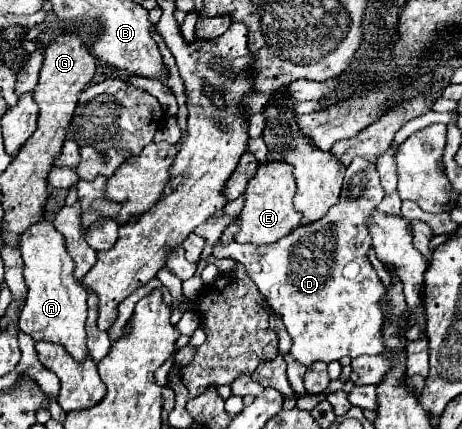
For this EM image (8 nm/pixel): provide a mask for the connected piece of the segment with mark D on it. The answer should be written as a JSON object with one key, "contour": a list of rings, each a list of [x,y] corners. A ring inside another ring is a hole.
{"contour":[[[354,158],[346,170],[338,206],[330,208],[320,220],[294,228],[274,244],[232,242],[228,246],[214,246],[214,258],[234,256],[240,264],[244,264],[248,278],[258,286],[272,310],[282,316],[286,330],[292,336],[290,356],[294,356],[294,360],[304,366],[310,366],[318,360],[332,362],[340,360],[342,356],[356,358],[360,354],[384,354],[388,350],[384,344],[384,312],[380,308],[380,300],[386,294],[386,288],[368,260],[372,240],[366,224],[382,198],[384,190],[380,186],[376,166],[364,158]]]}

